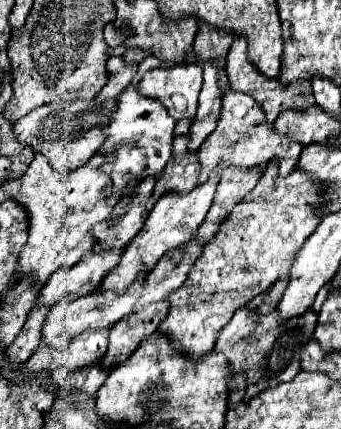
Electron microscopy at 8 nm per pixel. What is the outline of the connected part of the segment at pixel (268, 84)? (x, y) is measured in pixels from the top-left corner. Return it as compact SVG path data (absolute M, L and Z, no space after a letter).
M242 34L234 36L234 42L230 46L230 52L226 56L226 74L230 80L230 86L238 92L246 92L250 94L266 112L268 122L274 122L278 118L278 114L286 108L306 108L314 104L314 96L312 98L312 88L310 82L290 82L290 84L282 84L280 78L264 78L264 74L260 74L256 70L256 66L252 66L252 62L248 62L248 40Z

